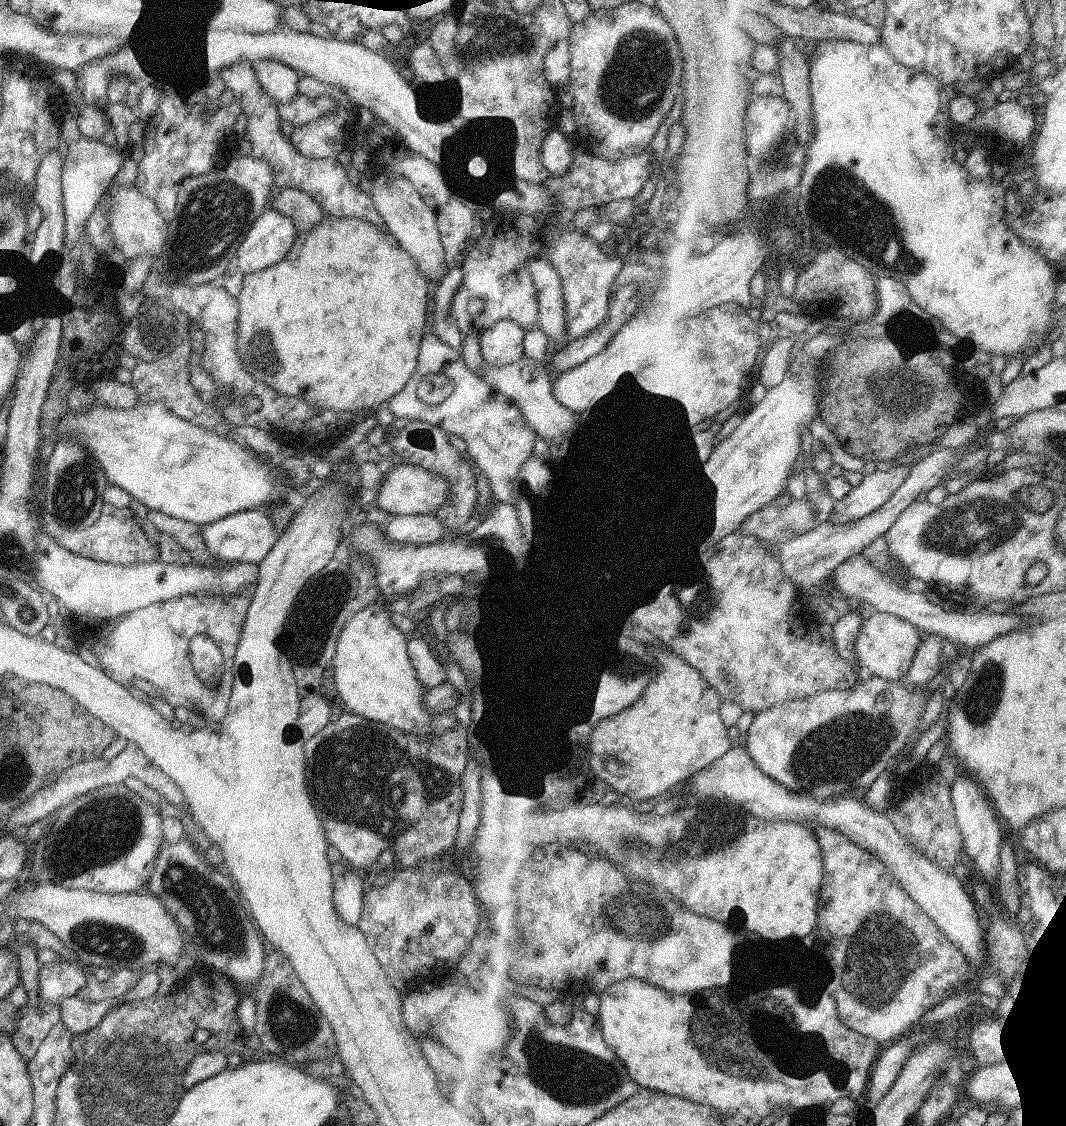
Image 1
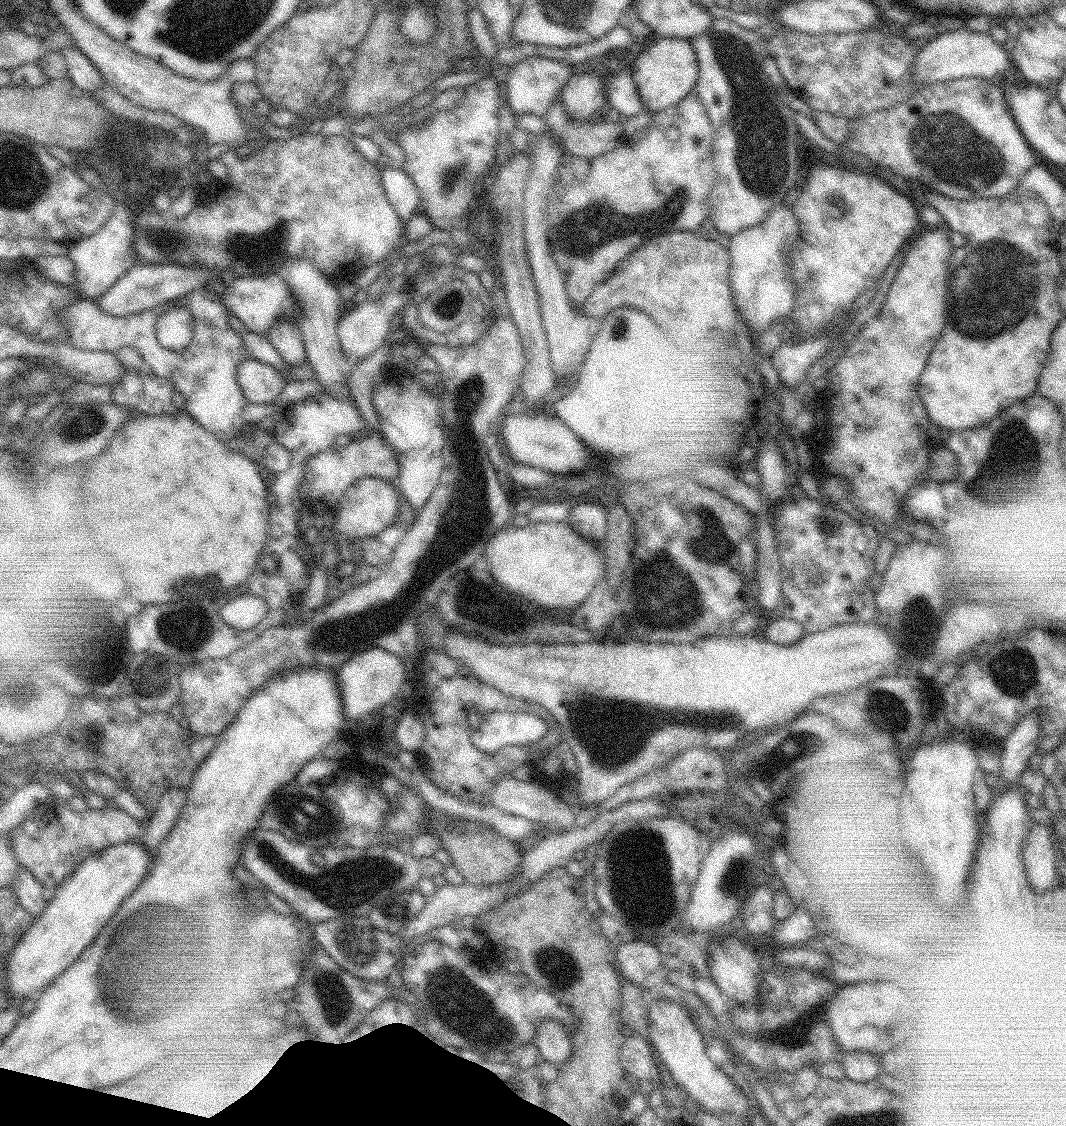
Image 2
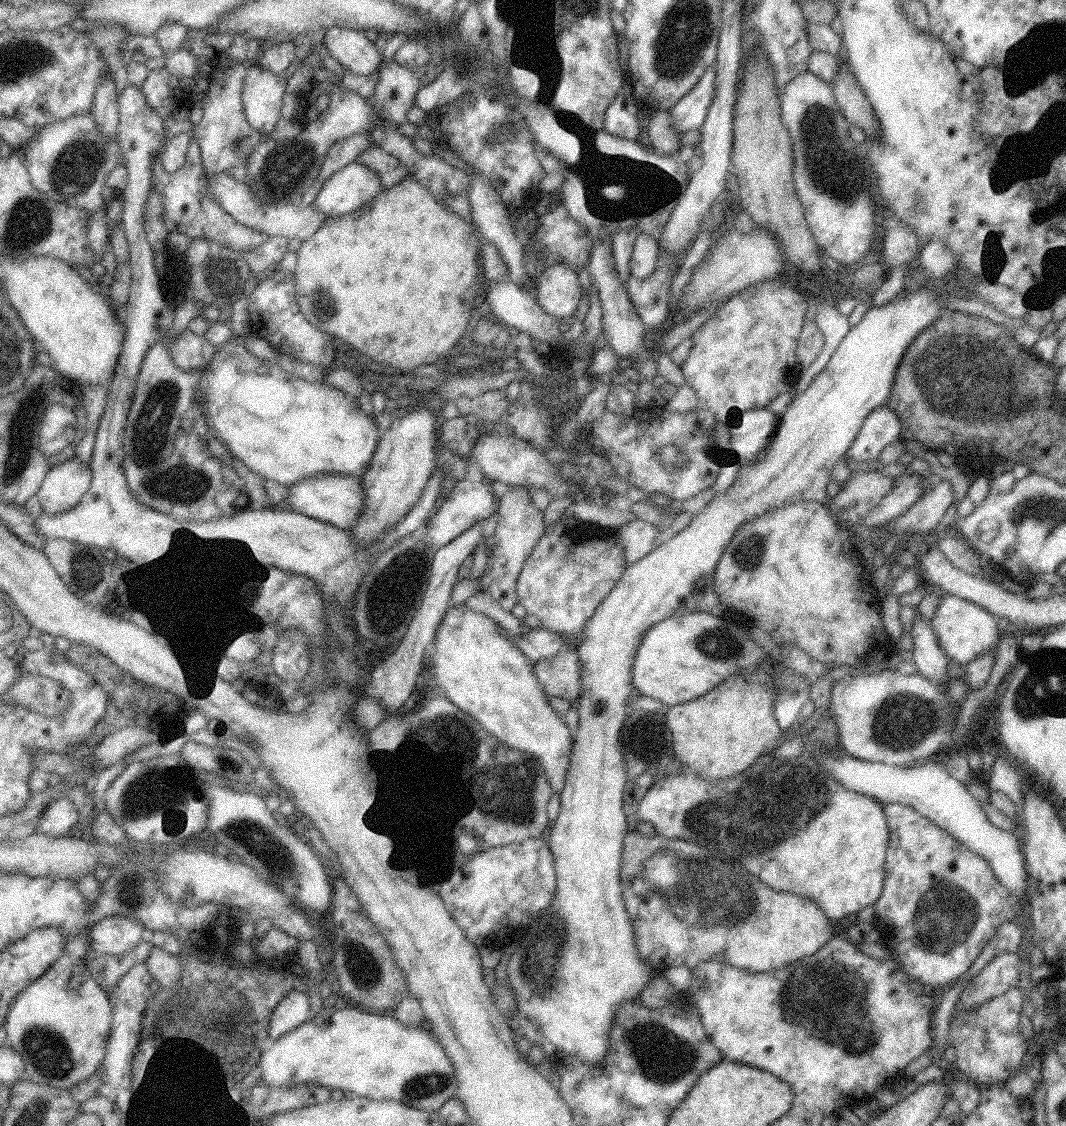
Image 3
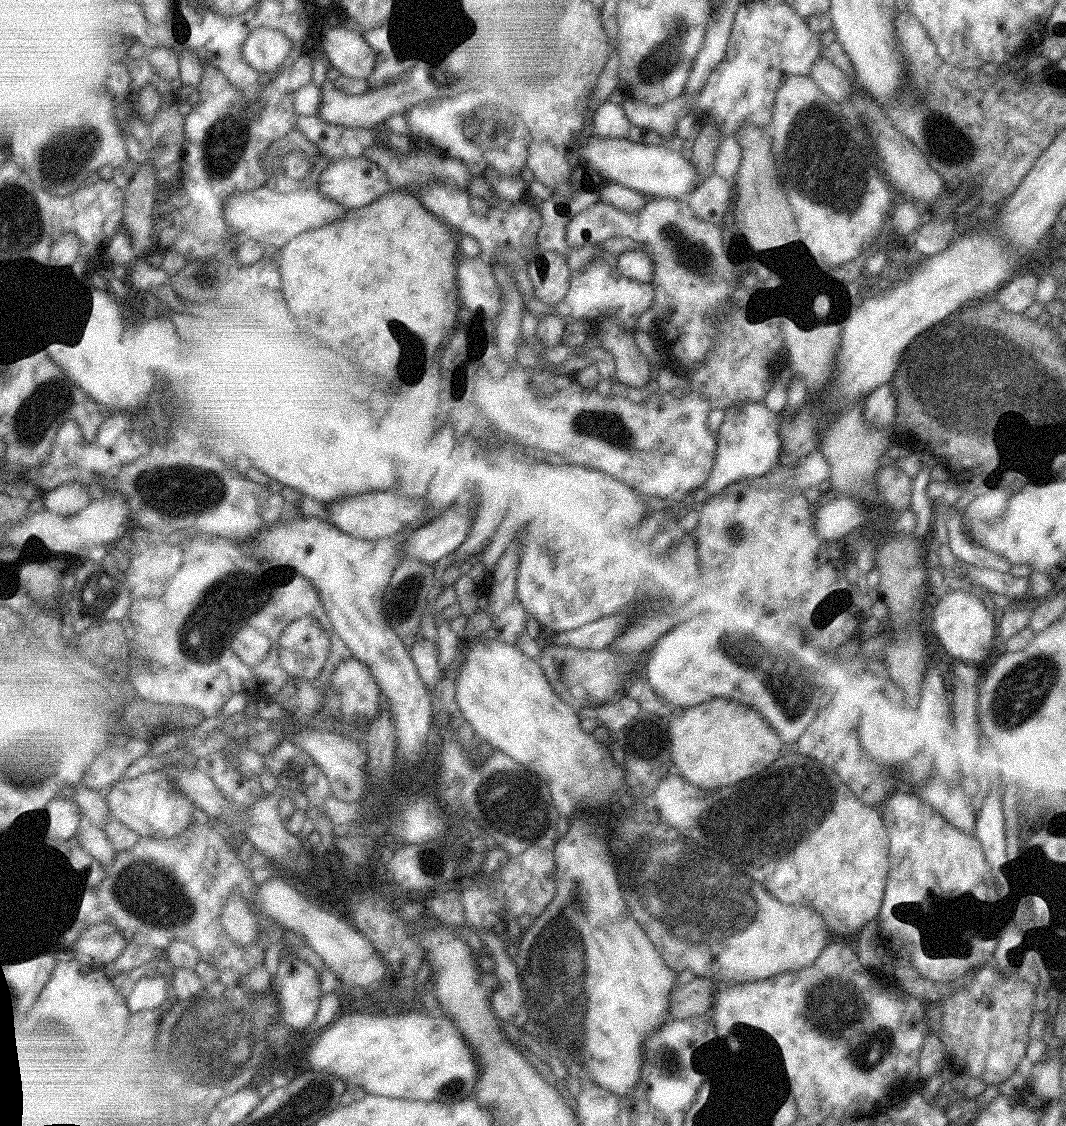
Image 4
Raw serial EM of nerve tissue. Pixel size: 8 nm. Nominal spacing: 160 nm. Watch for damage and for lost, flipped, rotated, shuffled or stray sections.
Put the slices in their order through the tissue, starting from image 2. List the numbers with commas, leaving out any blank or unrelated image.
2, 1, 3, 4

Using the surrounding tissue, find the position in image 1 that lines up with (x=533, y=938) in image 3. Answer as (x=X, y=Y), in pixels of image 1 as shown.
(x=450, y=972)

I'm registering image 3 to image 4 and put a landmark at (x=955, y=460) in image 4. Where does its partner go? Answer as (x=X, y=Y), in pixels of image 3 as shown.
(x=964, y=464)

